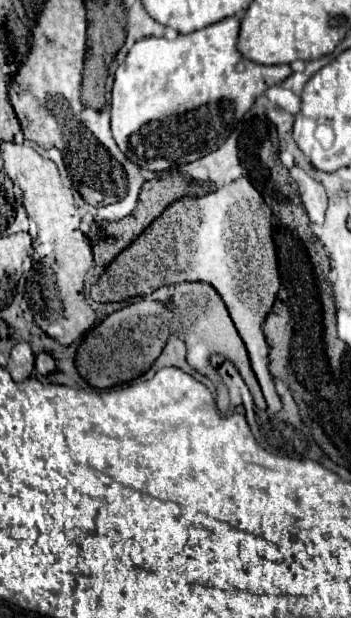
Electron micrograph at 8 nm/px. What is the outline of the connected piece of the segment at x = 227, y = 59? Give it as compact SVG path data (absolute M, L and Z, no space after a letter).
M236 16L224 18L188 36L178 36L176 40L174 39L178 30L170 26L164 27L168 28L165 37L144 38L130 48L126 60L118 66L114 74L112 88L112 134L116 144L140 168L154 172L176 168L214 152L226 142L226 138L232 134L232 128L236 128L242 116L252 108L254 100L264 94L270 86L284 82L292 74L290 66L286 64L262 66L256 62L242 60L242 54L236 48L240 30L240 20Z

